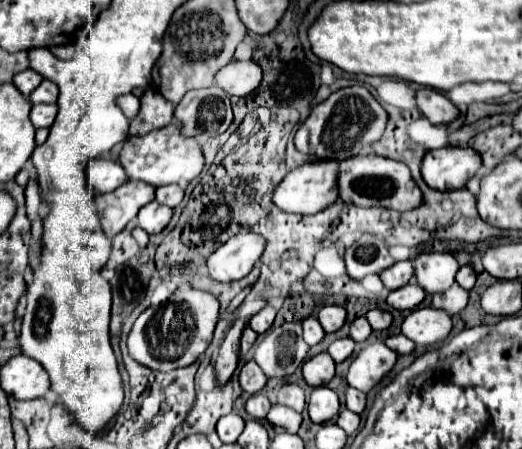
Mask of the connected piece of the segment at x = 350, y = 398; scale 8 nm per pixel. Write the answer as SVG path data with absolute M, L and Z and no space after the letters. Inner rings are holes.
M349 388L347 390L347 408L355 414L361 414L367 406L367 396L355 388Z

